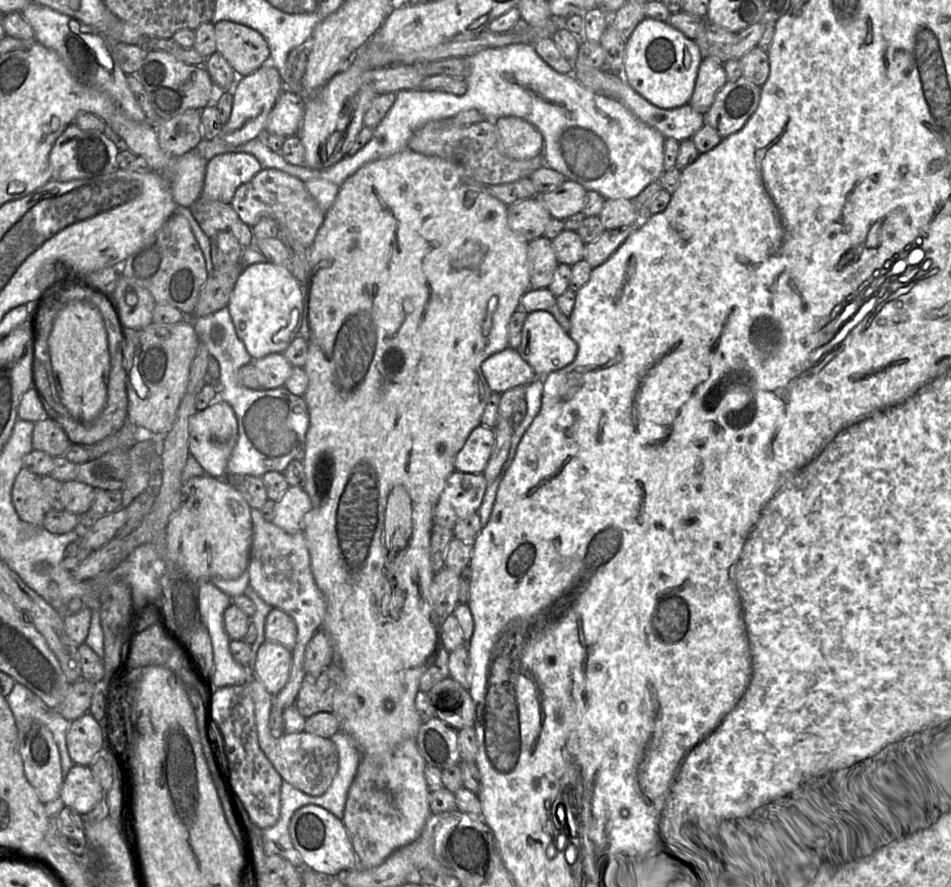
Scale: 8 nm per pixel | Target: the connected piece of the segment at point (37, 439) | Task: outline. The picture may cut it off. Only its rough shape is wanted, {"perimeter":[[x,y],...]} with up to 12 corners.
{"perimeter":[[52,418],[37,421],[33,449],[64,456],[72,445]]}

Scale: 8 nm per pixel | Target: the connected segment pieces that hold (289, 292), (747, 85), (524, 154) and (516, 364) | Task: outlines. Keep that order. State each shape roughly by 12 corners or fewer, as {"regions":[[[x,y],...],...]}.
{"regions":[[[285,266],[243,269],[228,310],[253,360],[299,336],[303,288]],[[727,81],[704,113],[722,139],[756,111],[761,87]],[[514,116],[495,121],[500,150],[515,159],[542,155],[542,134]],[[510,347],[484,360],[481,370],[497,393],[527,386],[533,368]]]}

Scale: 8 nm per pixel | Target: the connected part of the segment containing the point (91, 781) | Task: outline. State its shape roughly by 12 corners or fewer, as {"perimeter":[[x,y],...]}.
{"perimeter":[[74,764],[59,803],[86,815],[103,797],[90,765]]}

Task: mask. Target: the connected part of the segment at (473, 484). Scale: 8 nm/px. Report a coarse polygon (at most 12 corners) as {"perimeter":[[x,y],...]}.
{"perimeter":[[453,471],[433,524],[453,529],[480,507],[482,473]]}

